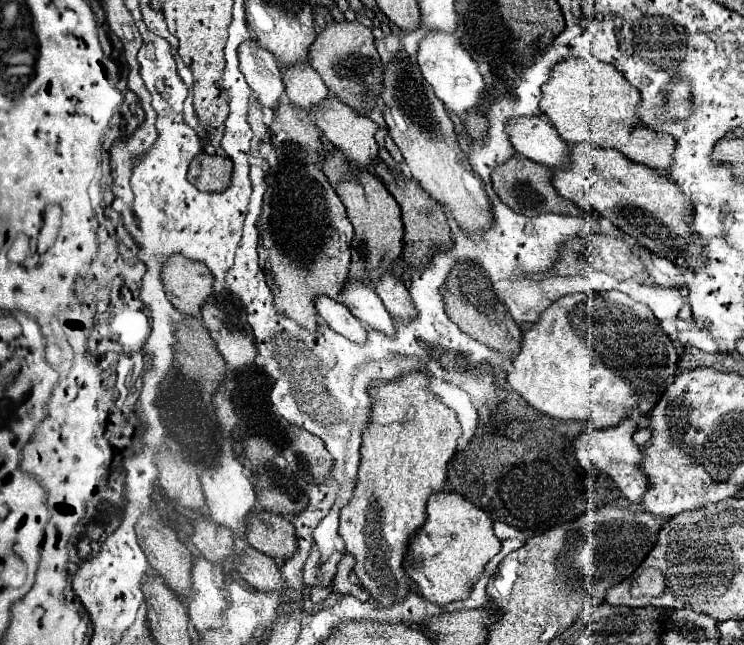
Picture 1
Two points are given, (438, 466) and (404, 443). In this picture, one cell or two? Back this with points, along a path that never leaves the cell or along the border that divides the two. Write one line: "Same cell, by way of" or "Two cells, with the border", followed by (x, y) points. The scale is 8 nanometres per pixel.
Same cell, by way of (426, 450)

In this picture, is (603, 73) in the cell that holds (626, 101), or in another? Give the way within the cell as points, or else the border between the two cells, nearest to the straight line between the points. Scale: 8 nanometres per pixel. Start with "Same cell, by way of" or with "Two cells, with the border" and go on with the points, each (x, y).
Same cell, by way of (621, 95)

